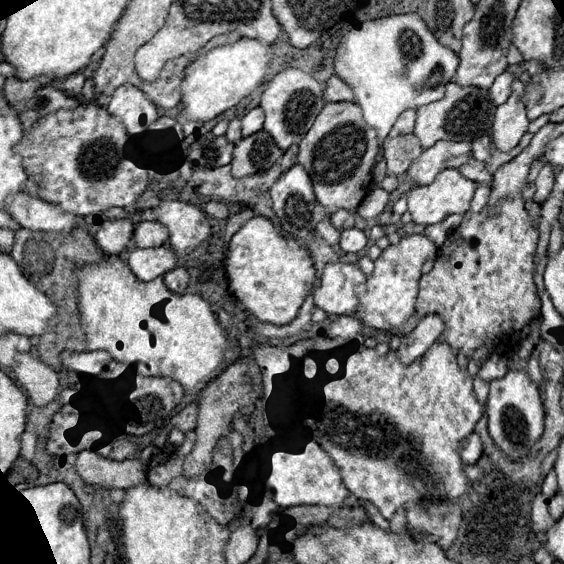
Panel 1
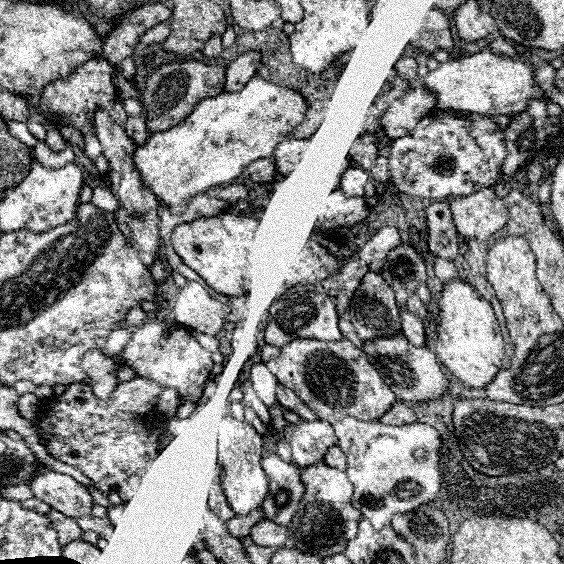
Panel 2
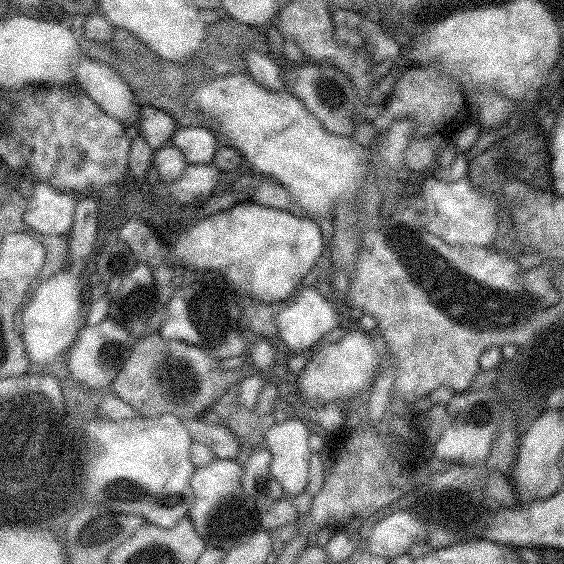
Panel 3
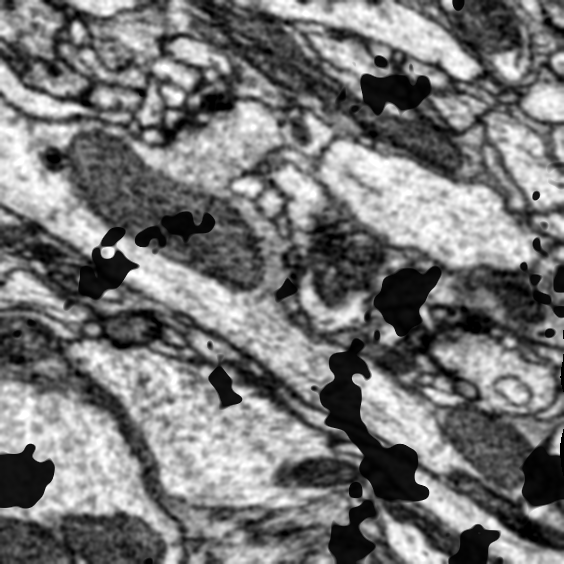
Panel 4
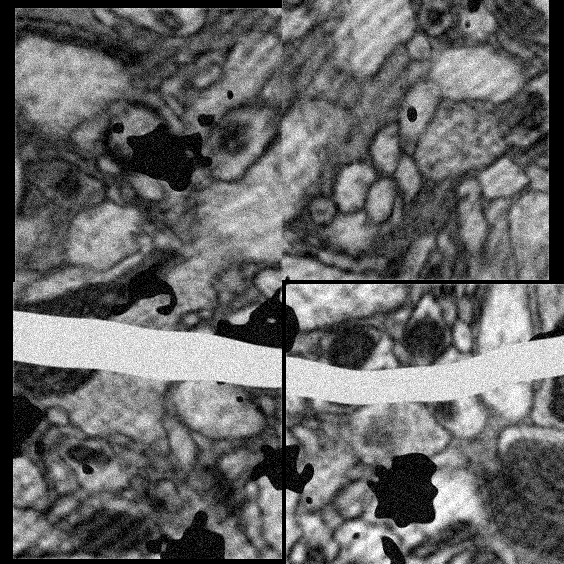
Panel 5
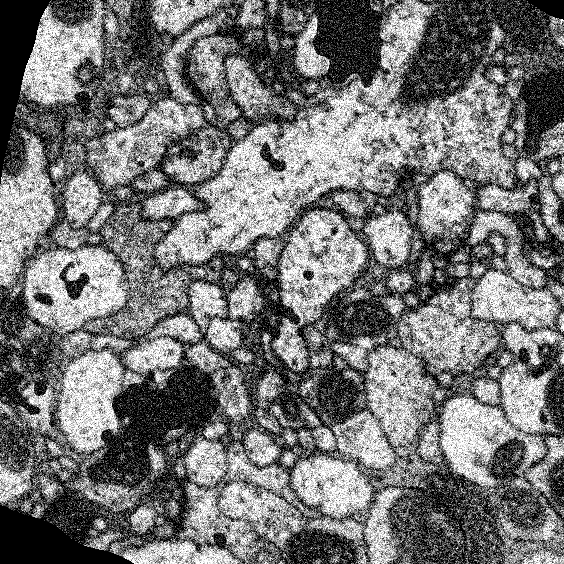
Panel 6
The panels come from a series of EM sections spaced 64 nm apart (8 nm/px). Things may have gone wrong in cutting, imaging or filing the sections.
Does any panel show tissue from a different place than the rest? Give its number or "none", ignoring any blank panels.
4

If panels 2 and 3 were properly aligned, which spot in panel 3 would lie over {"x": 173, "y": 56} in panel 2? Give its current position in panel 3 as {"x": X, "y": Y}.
{"x": 328, "y": 60}

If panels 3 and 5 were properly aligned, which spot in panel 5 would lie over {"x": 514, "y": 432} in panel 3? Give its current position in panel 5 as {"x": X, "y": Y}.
{"x": 47, "y": 464}

